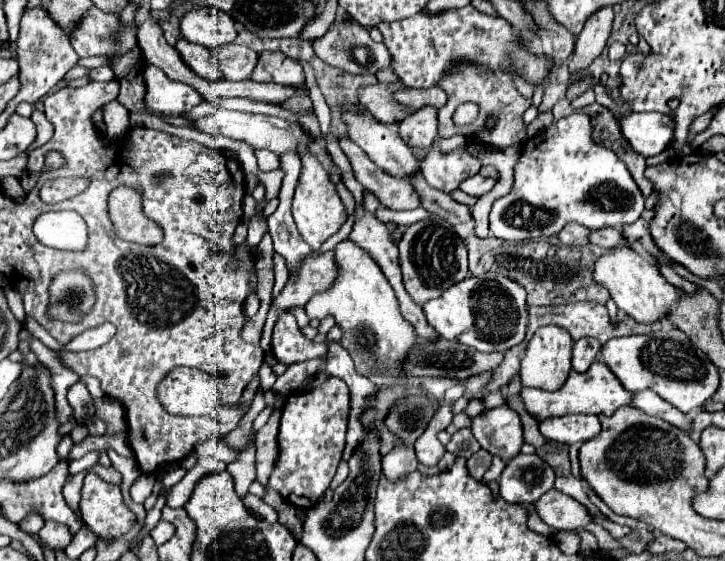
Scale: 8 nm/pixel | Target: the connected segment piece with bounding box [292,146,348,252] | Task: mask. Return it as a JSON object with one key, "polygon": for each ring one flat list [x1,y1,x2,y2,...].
{"polygon":[[304,146,300,148,300,158,302,158,302,172,300,172,300,180,292,200,292,216,296,220,298,232,304,238,304,242,314,252,318,252,320,246,342,228,342,224,348,220,348,212,336,192,336,186,330,182,330,176,320,166,320,162,308,154]]}

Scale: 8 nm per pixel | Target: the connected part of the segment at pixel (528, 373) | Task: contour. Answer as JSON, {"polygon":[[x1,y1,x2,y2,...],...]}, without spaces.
{"polygon":[[544,326,540,328,528,342,528,352,522,360,522,368,520,368,520,378,524,386,536,386,542,390,558,390,564,382,566,376,572,370,572,338,566,330,558,328,558,326]]}

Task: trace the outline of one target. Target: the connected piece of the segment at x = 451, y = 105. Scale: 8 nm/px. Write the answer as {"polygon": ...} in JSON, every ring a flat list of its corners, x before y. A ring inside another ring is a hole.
{"polygon":[[470,64,452,70,444,80,438,82,438,86,448,94,448,104,438,110,438,136,440,138,450,138,454,134,462,134,466,138,476,140,478,144,490,146,490,148,506,148,506,146,516,146,520,148,526,142,526,124,522,120,522,114,528,110,530,100,526,100,514,86,512,76,506,76,506,72,490,72,490,70,480,70],[464,102,476,102,480,106,478,118,470,126,454,126,452,122,452,112,456,110,458,104],[494,118,494,126,488,128,488,120]]}

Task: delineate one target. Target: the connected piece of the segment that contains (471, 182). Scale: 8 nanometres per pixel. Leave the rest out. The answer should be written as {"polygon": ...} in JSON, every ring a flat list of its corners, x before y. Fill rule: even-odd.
{"polygon":[[476,174,476,176,468,178,468,180,464,180,460,184,460,190,464,190,466,194,472,194,472,196,482,196,482,194,490,192,494,188,494,184,496,184,494,178,484,178,484,176]]}

